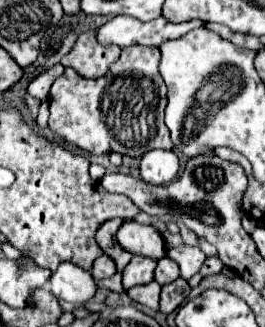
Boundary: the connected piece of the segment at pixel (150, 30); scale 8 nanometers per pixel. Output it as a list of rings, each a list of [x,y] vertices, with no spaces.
[[[114,17],[106,25],[98,29],[98,41],[100,43],[114,43],[118,47],[128,45],[150,45],[158,47],[164,41],[180,39],[188,31],[202,27],[202,21],[186,21],[186,23],[170,23],[162,17],[154,21],[140,21],[136,17]]]

